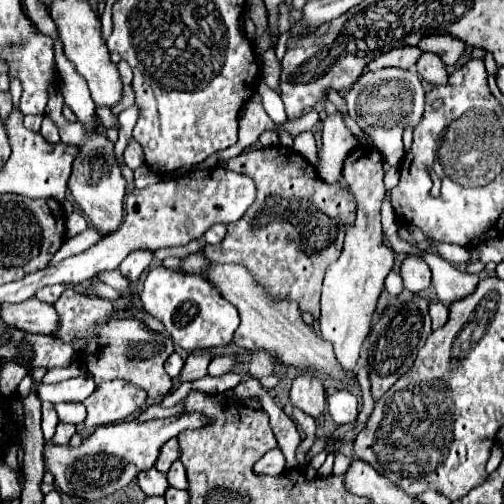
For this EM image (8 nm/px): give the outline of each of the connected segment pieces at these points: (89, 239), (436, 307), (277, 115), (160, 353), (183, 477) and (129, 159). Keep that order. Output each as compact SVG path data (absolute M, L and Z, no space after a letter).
M88 228L73 238L65 239L61 248L50 260L49 265L55 265L68 257L84 252L93 246L93 244L97 243L101 238L103 238L103 235L99 234L97 230Z
M431 302L429 314L431 314L431 320L433 320L433 330L437 330L449 318L449 306L445 306L443 302Z
M259 84L257 86L257 92L259 92L259 96L261 96L261 100L263 100L263 108L265 108L265 112L269 114L269 118L277 124L277 126L283 126L285 122L287 122L287 114L285 114L285 110L283 110L283 104L281 104L281 98L279 98L279 94L275 94L267 84Z
M65 290L63 296L55 302L55 308L61 316L61 328L55 332L55 338L67 344L71 344L75 338L87 342L83 360L97 384L113 378L123 378L141 386L151 400L161 400L172 391L172 379L166 373L164 364L175 352L175 346L167 334L147 330L147 326L135 318L105 322L105 318L113 312L111 302L105 298L77 296L77 292L73 290Z
M177 460L173 466L171 466L171 470L167 472L167 478L169 478L169 484L173 486L173 488L179 488L179 490L187 490L187 474L185 474L185 468L183 468L183 464Z
M129 140L127 148L125 148L125 164L131 170L135 170L135 168L139 168L143 164L143 150L135 140Z

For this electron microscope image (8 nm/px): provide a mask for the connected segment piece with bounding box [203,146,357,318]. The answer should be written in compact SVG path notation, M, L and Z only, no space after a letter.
M285 146L251 148L231 160L221 160L219 166L253 176L257 184L257 200L253 208L249 208L249 212L245 212L245 216L237 220L237 224L227 226L229 230L223 244L215 244L215 246L205 244L203 254L211 262L243 264L249 272L253 272L253 276L261 284L265 284L265 288L269 288L273 296L291 298L299 302L301 312L311 312L315 318L319 318L319 298L321 298L321 284L325 278L325 270L341 254L345 228L355 220L357 204L353 194L341 184L323 182L317 170L303 156L299 156L295 150Z

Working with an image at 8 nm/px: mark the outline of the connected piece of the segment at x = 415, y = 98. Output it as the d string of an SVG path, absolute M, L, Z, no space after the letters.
M381 68L375 72L369 70L359 76L359 80L343 94L343 98L347 102L347 114L361 126L363 132L367 132L373 138L373 146L377 146L377 150L383 152L387 164L397 168L405 154L401 142L403 130L409 126L415 128L423 116L425 90L421 86L421 78L415 72L403 68Z

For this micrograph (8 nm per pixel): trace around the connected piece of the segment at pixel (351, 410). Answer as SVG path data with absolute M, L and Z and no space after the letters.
M337 390L333 396L327 398L327 408L331 412L331 418L337 424L349 424L357 418L357 396L347 390Z

